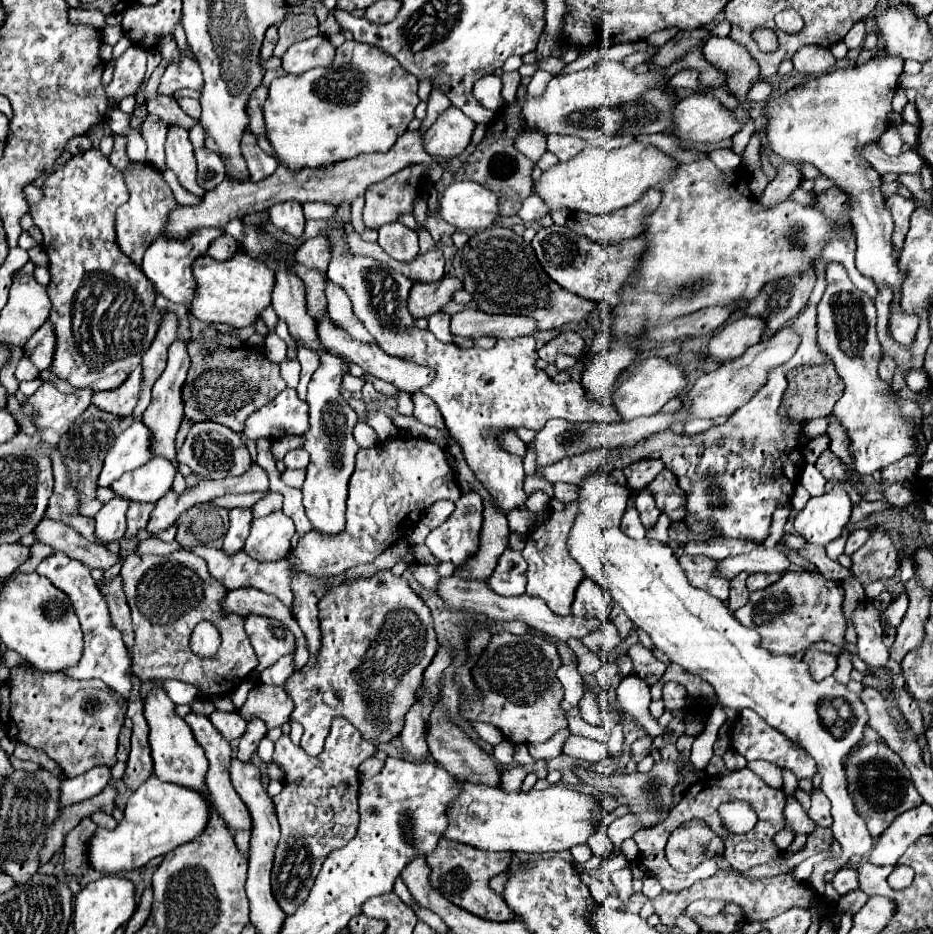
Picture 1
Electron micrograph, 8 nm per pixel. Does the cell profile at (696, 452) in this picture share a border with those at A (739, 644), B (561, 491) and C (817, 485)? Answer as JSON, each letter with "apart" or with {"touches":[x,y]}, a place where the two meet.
{"A":{"touches":[594,474]},"B":{"touches":[565,482]},"C":{"touches":[800,472]}}

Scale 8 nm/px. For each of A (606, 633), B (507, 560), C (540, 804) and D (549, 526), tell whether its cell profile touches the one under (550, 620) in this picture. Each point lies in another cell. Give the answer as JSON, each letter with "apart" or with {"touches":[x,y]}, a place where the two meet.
{"A":{"touches":[592,630]},"B":{"touches":[499,593]},"C":"apart","D":{"touches":[547,605]}}

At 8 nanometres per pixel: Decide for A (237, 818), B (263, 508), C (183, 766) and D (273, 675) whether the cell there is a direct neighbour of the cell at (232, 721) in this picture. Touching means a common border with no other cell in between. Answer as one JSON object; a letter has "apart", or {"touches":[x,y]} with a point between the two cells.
{"A":{"touches":[217,730]},"B":"apart","C":"apart","D":"apart"}

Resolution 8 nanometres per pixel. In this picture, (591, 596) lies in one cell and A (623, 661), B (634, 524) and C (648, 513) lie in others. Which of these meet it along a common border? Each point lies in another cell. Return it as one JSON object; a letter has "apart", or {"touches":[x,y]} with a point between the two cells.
{"A":"apart","B":"apart","C":"apart"}

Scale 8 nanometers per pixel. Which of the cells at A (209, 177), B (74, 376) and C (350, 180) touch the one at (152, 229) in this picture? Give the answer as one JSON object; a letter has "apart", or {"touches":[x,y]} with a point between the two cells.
{"A":"apart","B":{"touches":[115,219]},"C":{"touches":[167,220]}}

